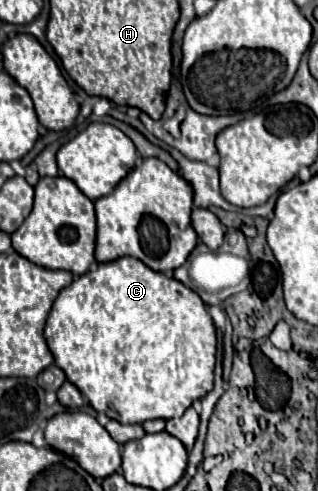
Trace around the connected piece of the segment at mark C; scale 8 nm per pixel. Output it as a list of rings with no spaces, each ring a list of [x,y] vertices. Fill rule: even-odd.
[[[136,257],[94,263],[88,273],[64,287],[48,315],[44,337],[66,379],[80,389],[98,413],[106,413],[120,423],[180,417],[194,399],[204,397],[214,385],[216,329],[206,305],[192,289],[148,269]]]

